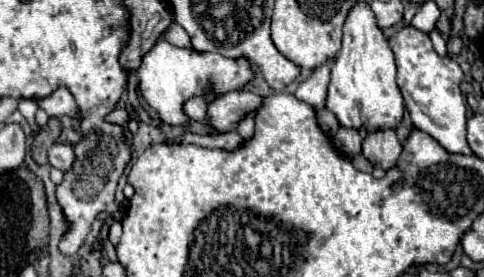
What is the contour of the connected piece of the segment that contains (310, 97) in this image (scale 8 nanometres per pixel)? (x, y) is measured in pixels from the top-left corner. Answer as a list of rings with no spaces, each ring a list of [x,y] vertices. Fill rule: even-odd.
[[[328,59],[324,65],[316,67],[312,75],[296,89],[296,99],[306,101],[316,111],[322,111],[326,107],[326,85],[330,81],[330,69],[334,65],[334,59]]]

